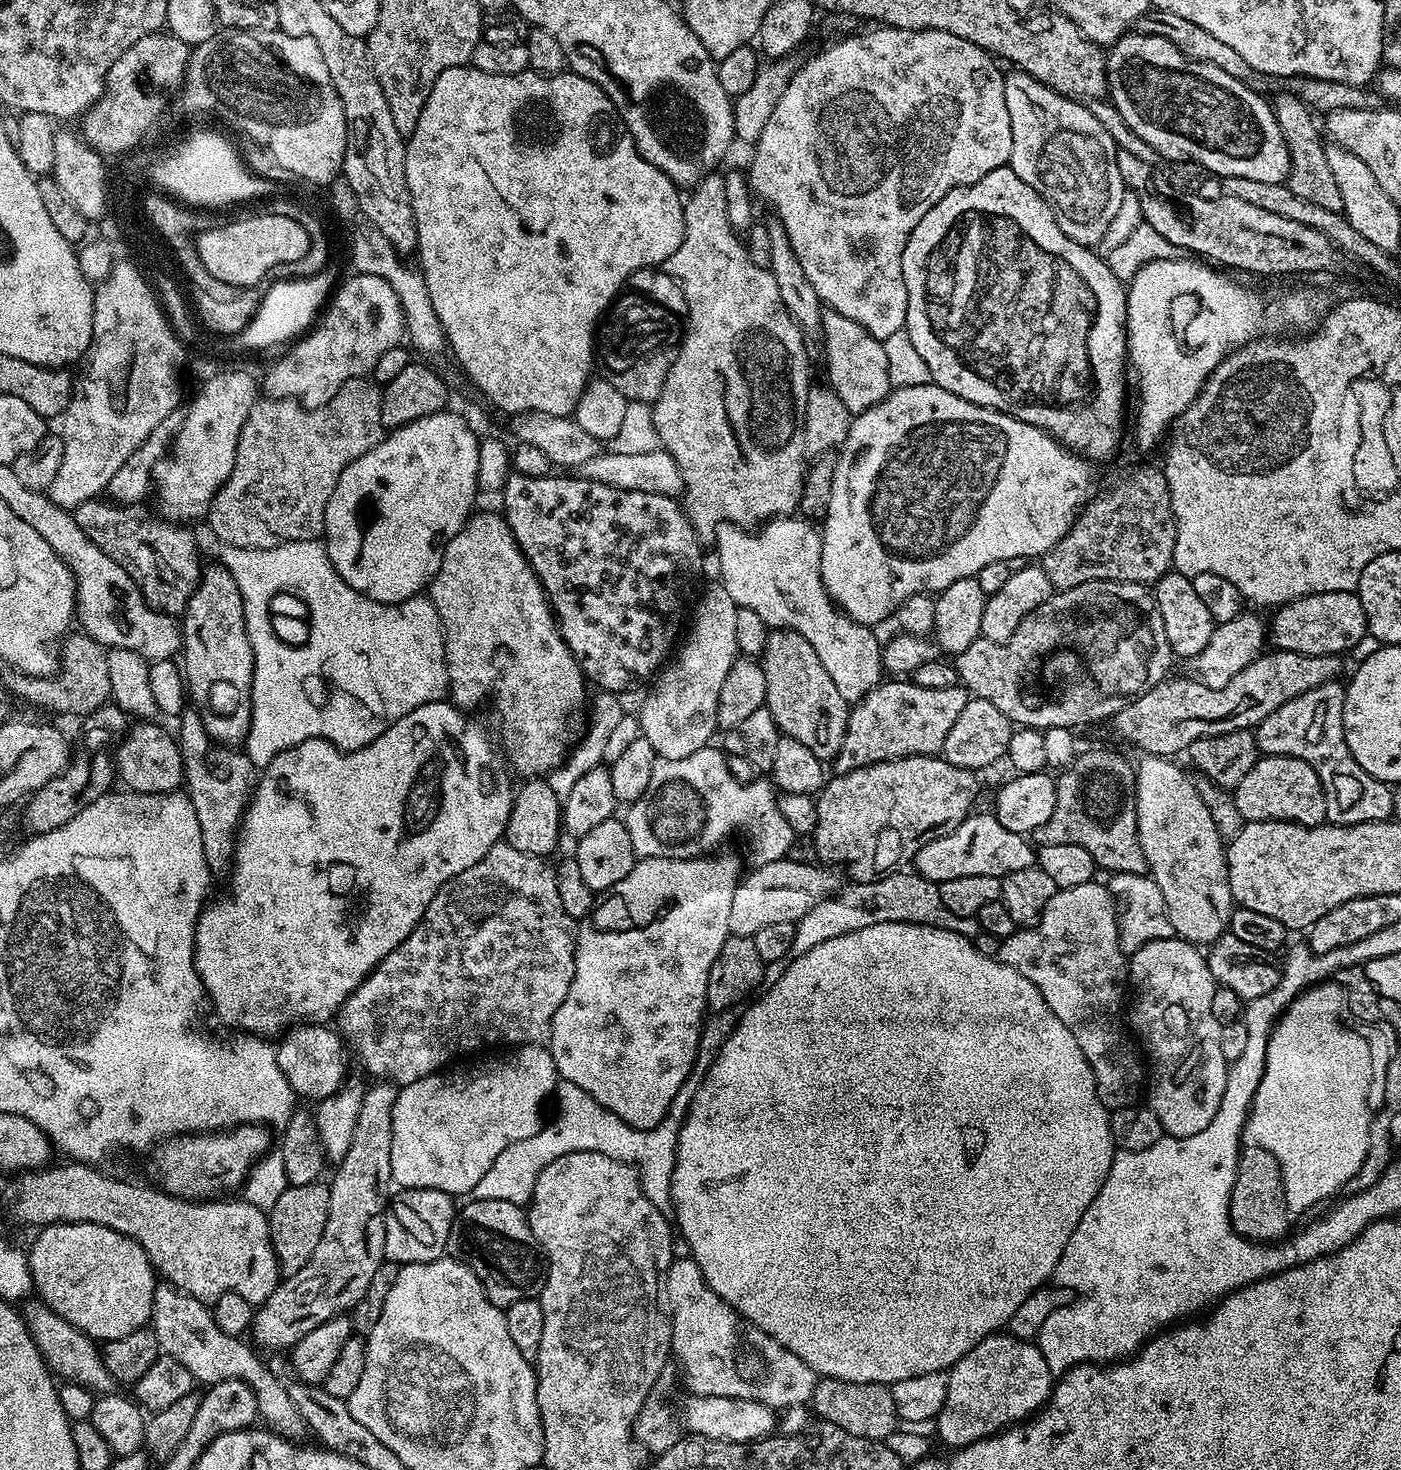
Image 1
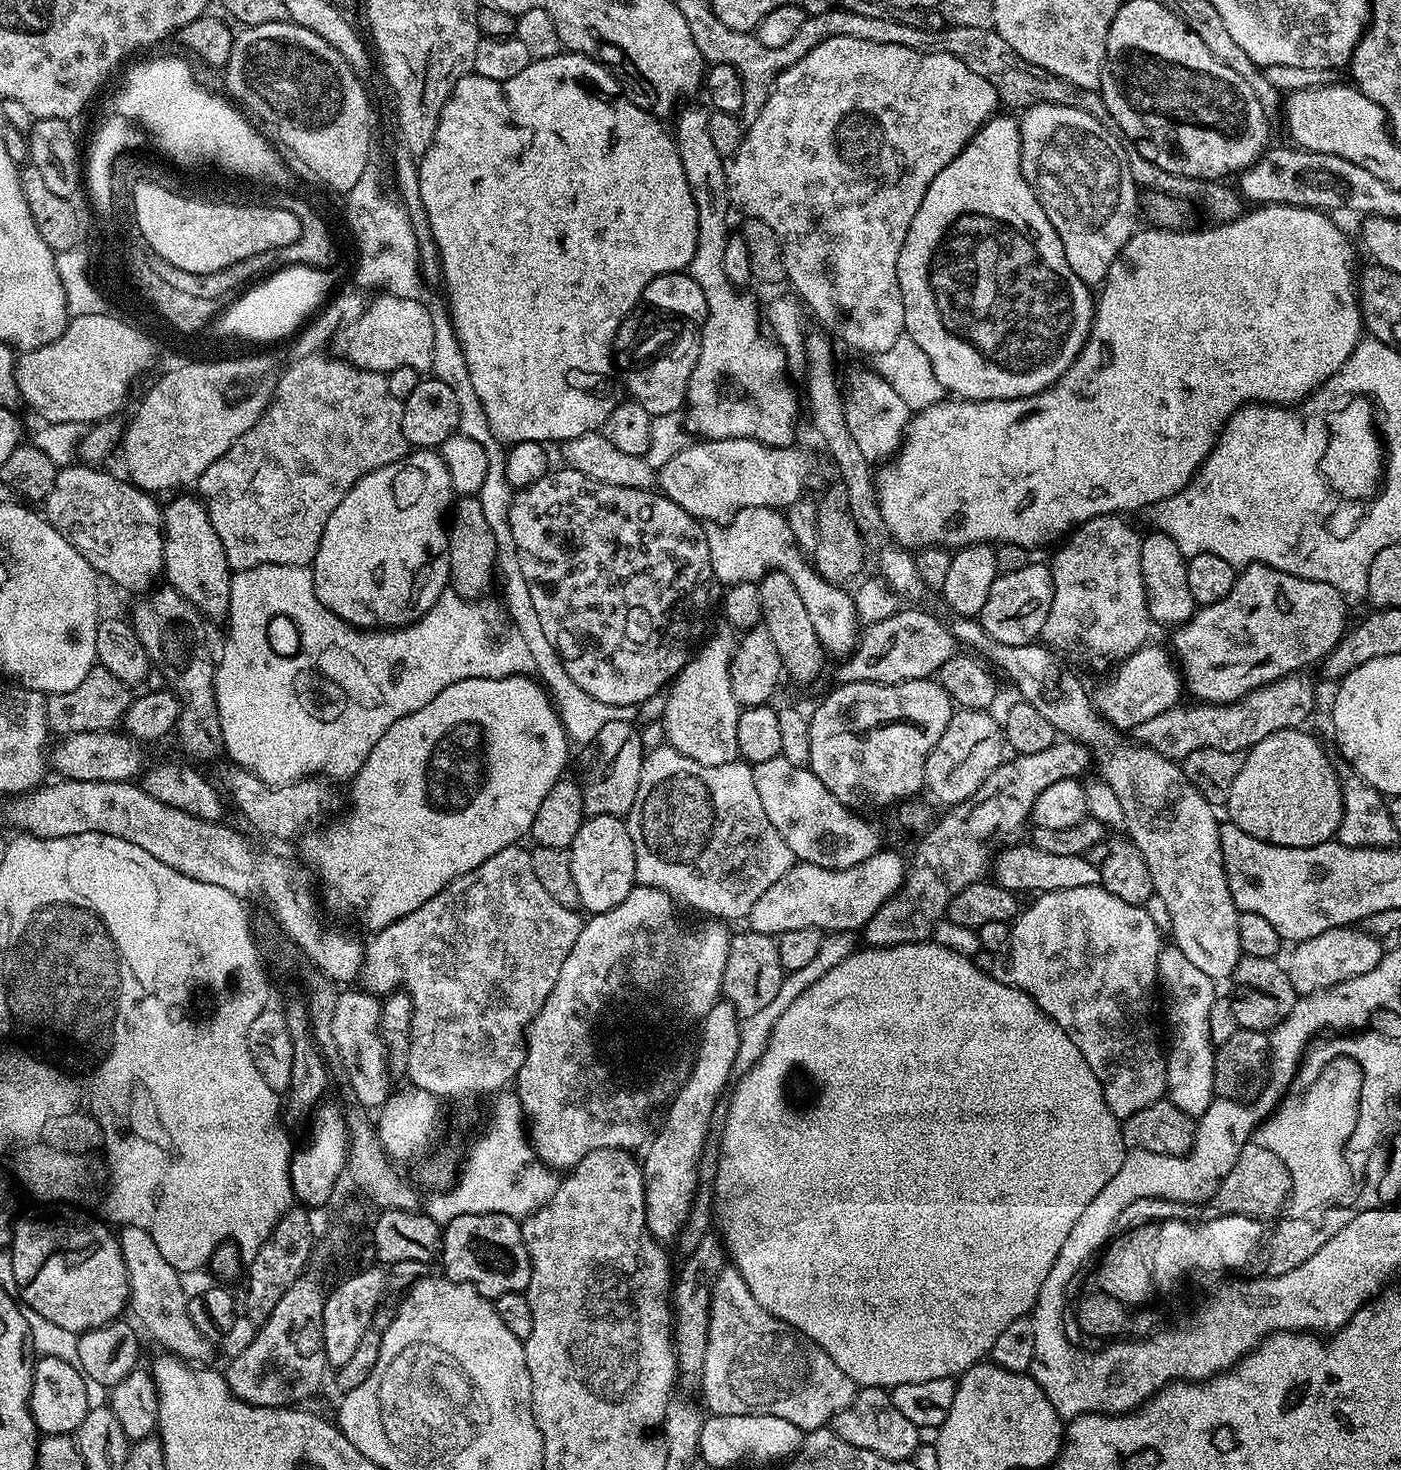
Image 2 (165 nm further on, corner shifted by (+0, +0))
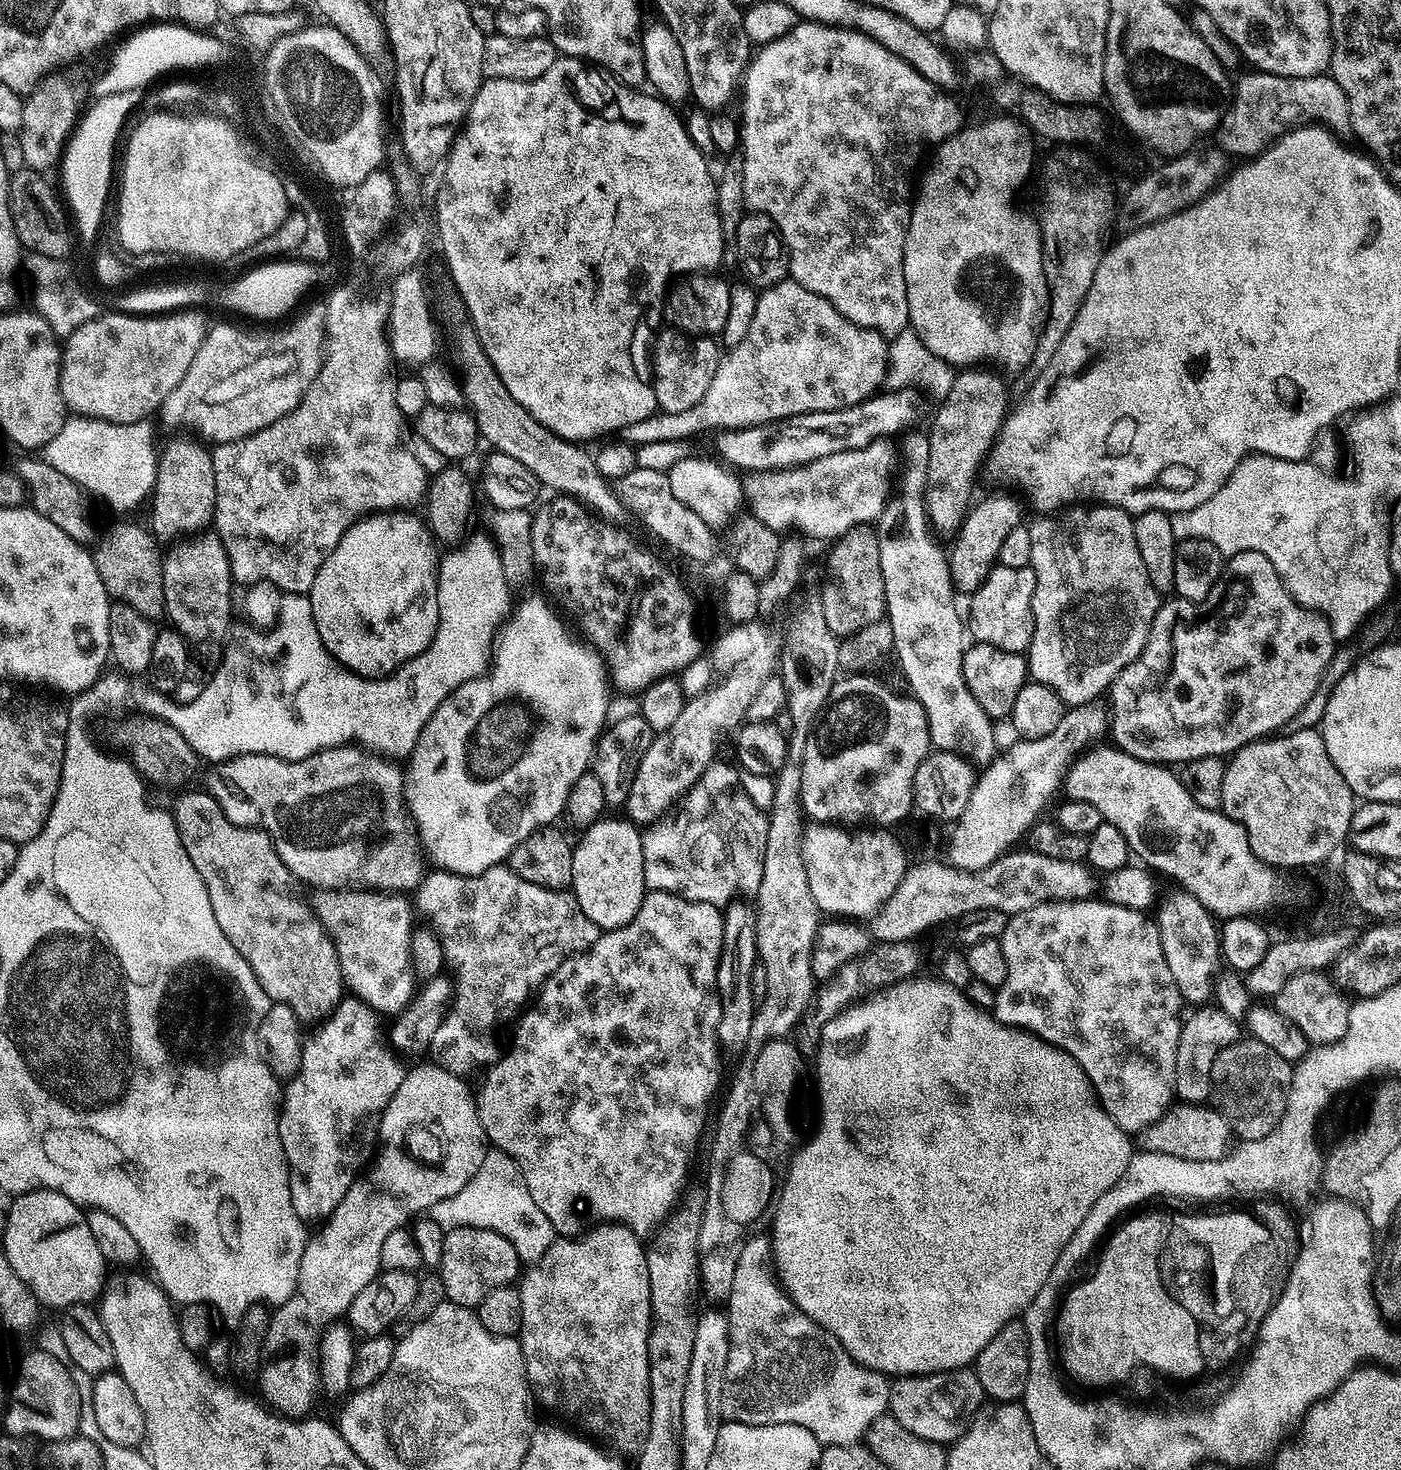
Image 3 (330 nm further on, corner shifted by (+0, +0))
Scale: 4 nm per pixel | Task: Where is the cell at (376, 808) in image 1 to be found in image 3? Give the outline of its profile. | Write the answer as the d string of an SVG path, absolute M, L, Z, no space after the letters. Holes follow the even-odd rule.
M543 595L540 596L534 596L520 605L518 605L519 603L515 605L514 614L509 615L508 619L504 621L496 637L494 655L487 673L458 686L458 690L454 690L444 699L442 706L438 706L438 710L434 710L432 717L426 722L422 734L418 734L418 742L411 754L406 757L408 769L405 767L402 772L404 803L416 829L416 834L420 838L423 855L431 863L433 860L436 863L433 865L437 869L463 876L482 874L486 870L503 865L514 850L514 846L518 846L518 842L522 842L522 838L526 838L539 828L555 825L556 819L558 821L561 819L566 806L566 798L570 794L574 782L578 782L581 774L589 771L592 757L596 751L596 742L606 726L610 684L606 679L606 669L599 653L579 639L572 640L571 634L564 629L565 621L558 615L557 609Z

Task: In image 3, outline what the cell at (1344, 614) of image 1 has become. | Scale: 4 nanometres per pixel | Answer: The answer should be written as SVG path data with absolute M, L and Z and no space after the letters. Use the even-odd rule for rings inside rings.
M1246 550L1227 557L1224 570L1220 573L1220 580L1202 602L1190 602L1179 598L1168 599L1161 603L1156 612L1154 622L1150 626L1150 634L1146 638L1146 646L1140 651L1139 658L1127 664L1117 674L1110 689L1110 697L1112 696L1112 708L1110 704L1111 743L1121 752L1130 754L1139 760L1151 760L1153 764L1183 766L1189 760L1198 758L1210 758L1211 756L1228 758L1242 746L1253 744L1255 740L1262 740L1277 733L1288 724L1290 718L1298 710L1302 710L1302 706L1306 706L1306 702L1310 700L1310 694L1314 694L1314 690L1318 690L1318 682L1338 647L1327 618L1313 608L1301 606L1284 588L1279 574L1274 570L1274 562L1270 562L1270 558L1266 558L1266 554L1254 550Z

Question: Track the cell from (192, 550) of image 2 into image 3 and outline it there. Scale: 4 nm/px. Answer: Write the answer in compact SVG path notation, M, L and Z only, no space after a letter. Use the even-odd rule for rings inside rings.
M192 440L174 441L165 452L163 449L159 453L156 461L156 485L150 497L150 531L160 542L176 542L203 533L213 523L216 515L212 453L203 443Z

